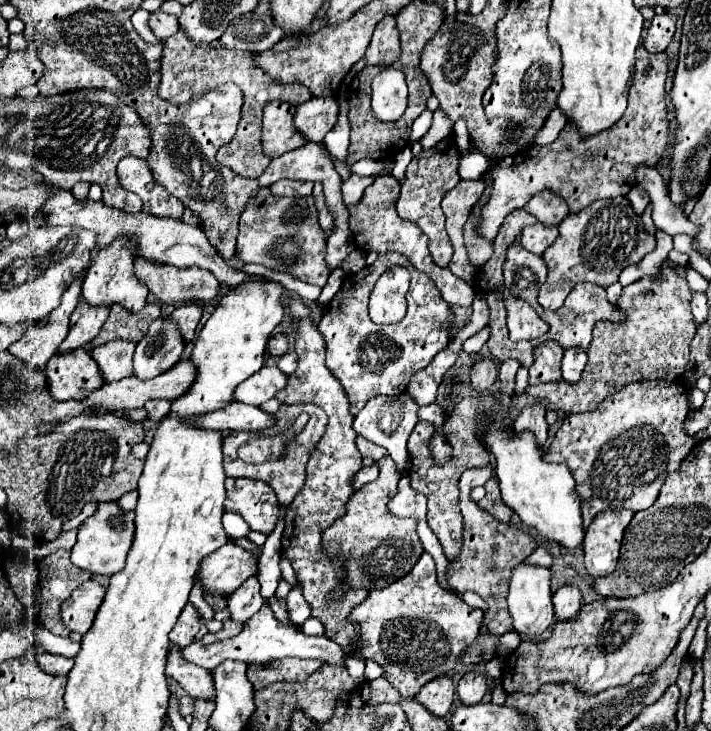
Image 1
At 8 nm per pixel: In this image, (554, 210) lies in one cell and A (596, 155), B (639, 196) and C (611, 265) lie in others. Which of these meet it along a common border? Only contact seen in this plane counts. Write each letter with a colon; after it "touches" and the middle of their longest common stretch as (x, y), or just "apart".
A: touches (555, 193)
B: apart
C: touches (563, 218)

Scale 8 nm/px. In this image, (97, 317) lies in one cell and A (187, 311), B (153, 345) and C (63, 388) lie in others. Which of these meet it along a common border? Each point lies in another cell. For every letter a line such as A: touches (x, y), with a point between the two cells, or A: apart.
A: apart
B: apart
C: touches (72, 350)

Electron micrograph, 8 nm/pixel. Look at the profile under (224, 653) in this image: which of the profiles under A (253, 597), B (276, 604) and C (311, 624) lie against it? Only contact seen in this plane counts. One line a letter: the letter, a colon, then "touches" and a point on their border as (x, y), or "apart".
A: touches (255, 613)
B: touches (276, 617)
C: touches (310, 635)

